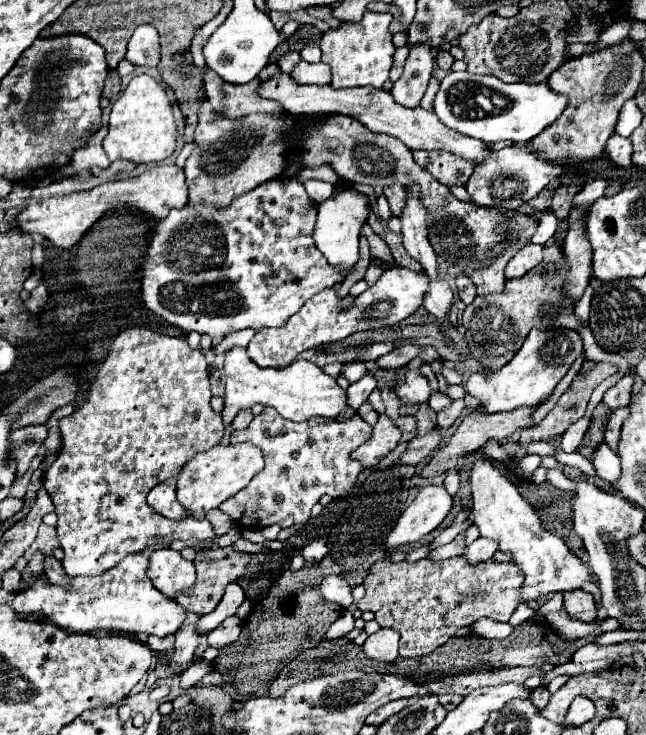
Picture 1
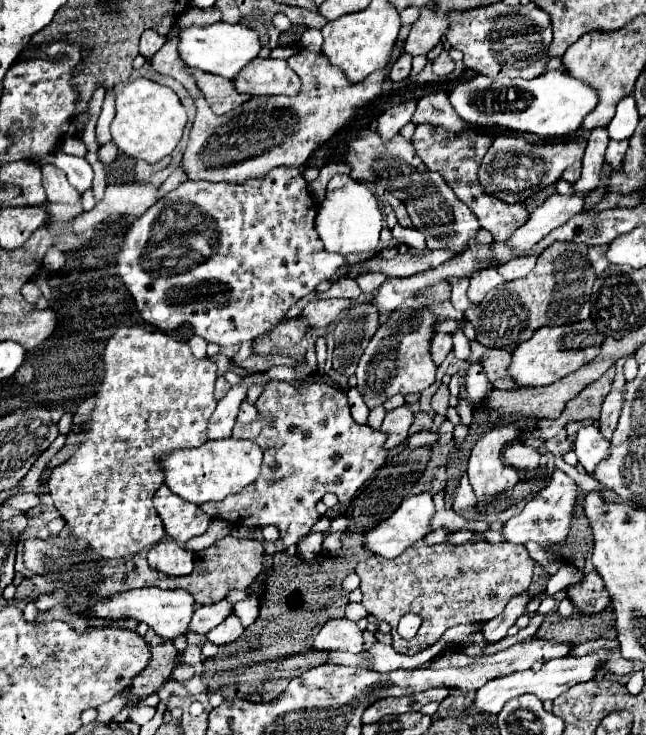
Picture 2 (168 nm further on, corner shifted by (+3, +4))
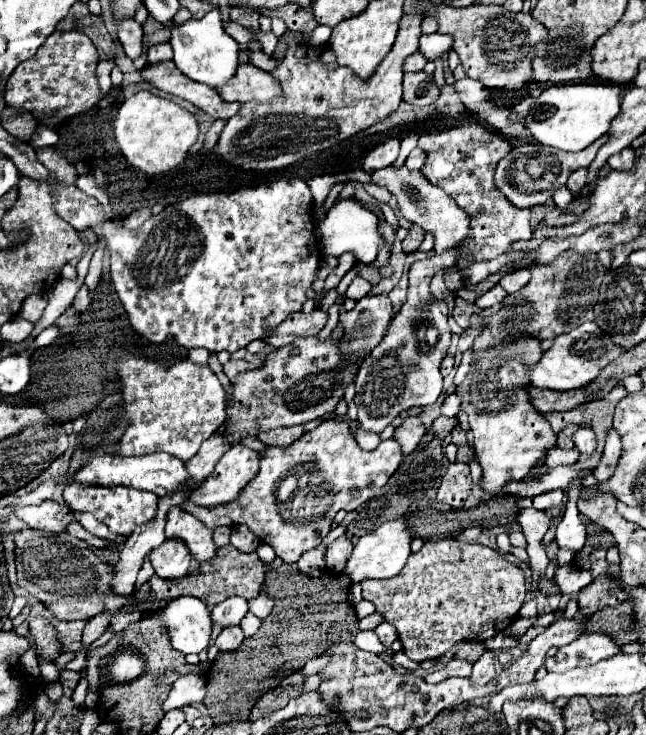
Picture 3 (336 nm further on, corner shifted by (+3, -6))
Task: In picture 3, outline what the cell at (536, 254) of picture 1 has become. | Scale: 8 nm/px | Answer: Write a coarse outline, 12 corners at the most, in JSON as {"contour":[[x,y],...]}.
{"contour":[[527,268],[505,274],[499,284],[507,294],[517,292],[531,278]]}

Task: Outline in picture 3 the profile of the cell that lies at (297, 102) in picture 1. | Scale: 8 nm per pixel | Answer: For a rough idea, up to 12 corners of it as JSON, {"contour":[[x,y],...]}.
{"contour":[[241,64],[217,88],[227,102],[269,102],[281,84],[253,64]]}

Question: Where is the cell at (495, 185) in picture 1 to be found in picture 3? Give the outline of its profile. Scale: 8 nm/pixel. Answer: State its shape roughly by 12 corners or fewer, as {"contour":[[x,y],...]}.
{"contour":[[607,136],[581,152],[513,148],[495,184],[517,208],[545,204],[587,168]]}

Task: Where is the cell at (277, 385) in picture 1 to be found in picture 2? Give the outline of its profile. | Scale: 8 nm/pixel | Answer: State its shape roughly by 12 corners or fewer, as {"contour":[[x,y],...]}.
{"contour":[[251,374],[233,386],[209,418],[207,440],[231,438],[247,388],[265,374]]}

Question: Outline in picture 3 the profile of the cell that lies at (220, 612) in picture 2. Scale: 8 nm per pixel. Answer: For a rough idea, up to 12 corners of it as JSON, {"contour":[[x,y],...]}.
{"contour":[[231,596],[211,610],[215,626],[233,626],[249,612],[247,600]]}

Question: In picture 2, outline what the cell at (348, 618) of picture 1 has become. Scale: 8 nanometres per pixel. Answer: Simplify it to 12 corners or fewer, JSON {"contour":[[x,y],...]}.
{"contour":[[347,618],[329,620],[313,650],[363,650],[363,634]]}

